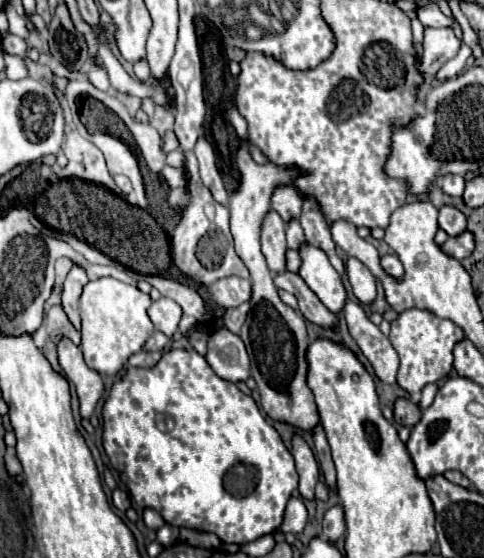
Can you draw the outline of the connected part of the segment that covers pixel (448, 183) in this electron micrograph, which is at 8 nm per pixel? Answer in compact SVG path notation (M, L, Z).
M445 175L443 177L443 191L447 195L453 195L453 197L461 197L463 195L463 189L465 189L465 179L463 175Z

